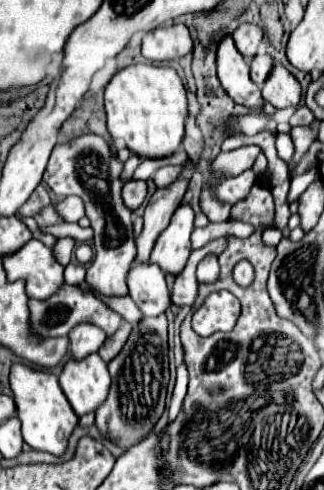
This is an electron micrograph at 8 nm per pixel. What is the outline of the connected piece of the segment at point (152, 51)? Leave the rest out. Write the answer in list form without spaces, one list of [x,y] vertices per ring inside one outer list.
[[[186,23],[160,25],[142,39],[142,55],[150,61],[162,63],[192,53],[192,39]]]

